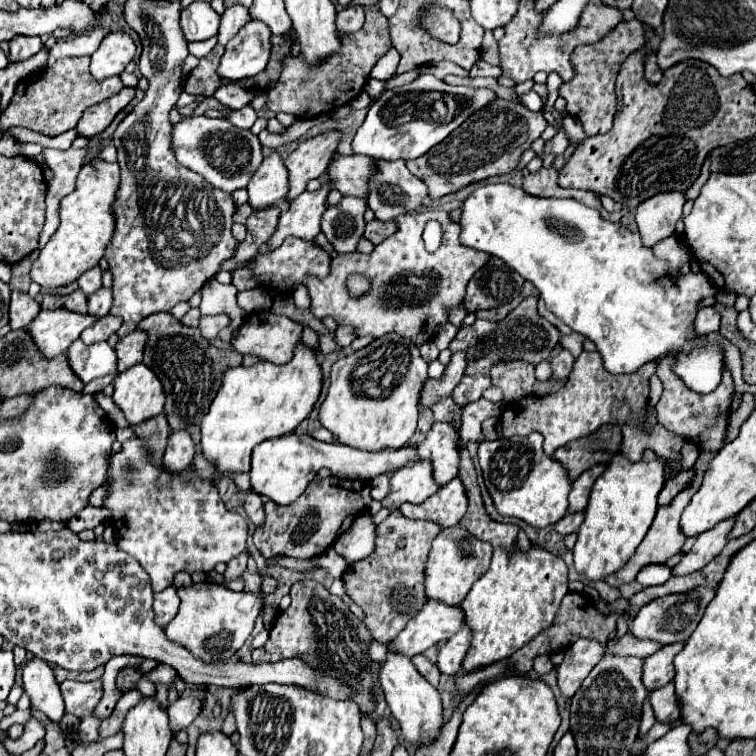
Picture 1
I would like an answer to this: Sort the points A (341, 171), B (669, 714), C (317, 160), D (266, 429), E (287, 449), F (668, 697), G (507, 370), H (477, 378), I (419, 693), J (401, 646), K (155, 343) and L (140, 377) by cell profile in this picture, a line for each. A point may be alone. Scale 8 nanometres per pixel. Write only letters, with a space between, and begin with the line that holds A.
A
B F
C
D
E
G
H
I
J
K
L

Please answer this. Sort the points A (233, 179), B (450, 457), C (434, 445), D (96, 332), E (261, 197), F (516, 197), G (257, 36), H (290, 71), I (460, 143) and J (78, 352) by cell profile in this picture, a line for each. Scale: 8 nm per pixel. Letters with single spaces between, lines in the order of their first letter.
A
B C
D
E
F
G
H
I
J

